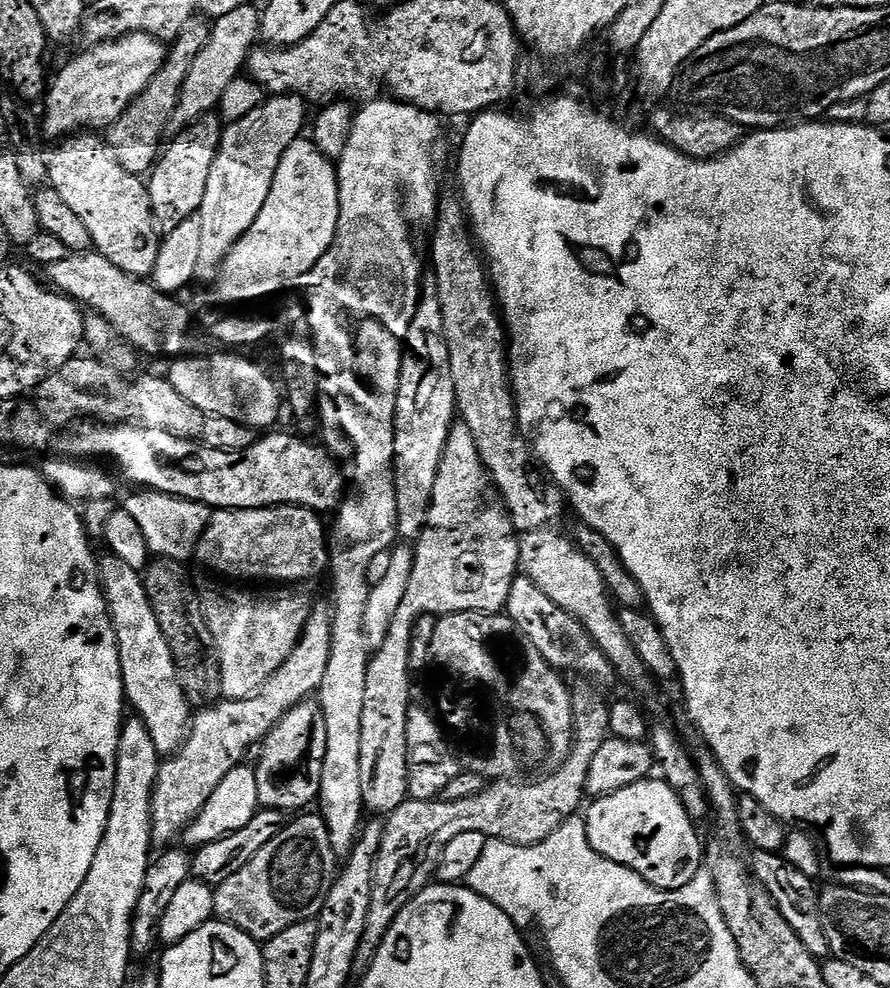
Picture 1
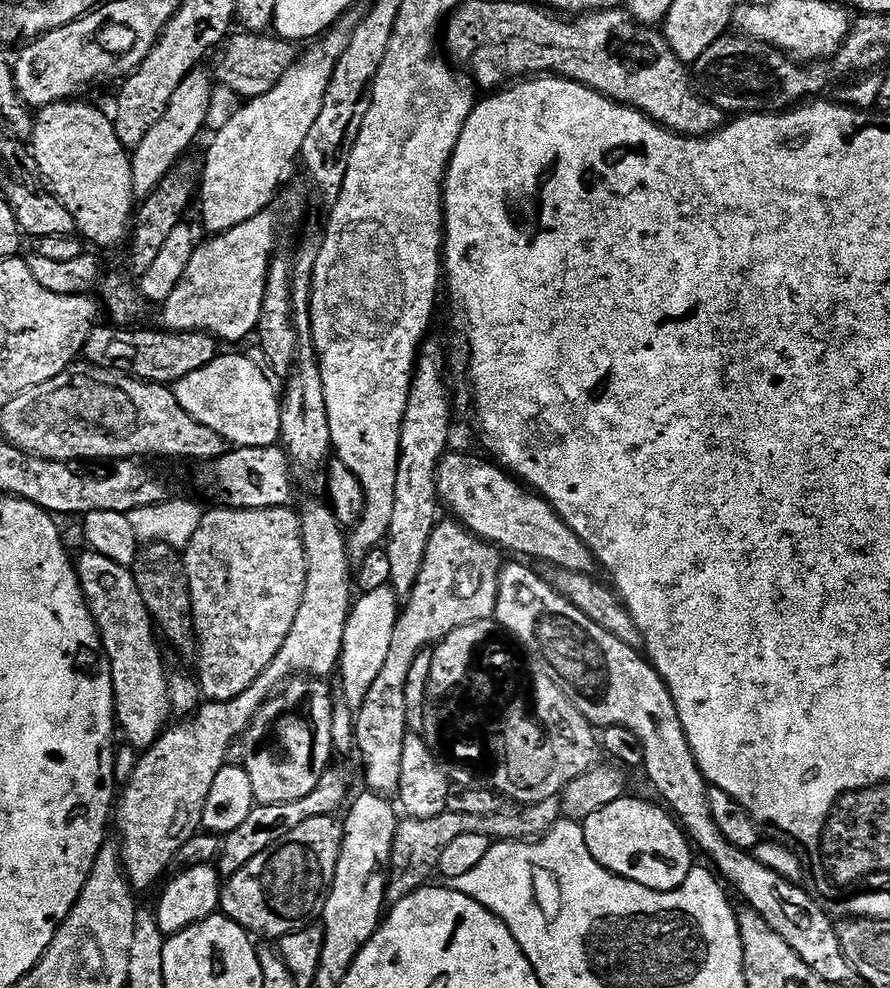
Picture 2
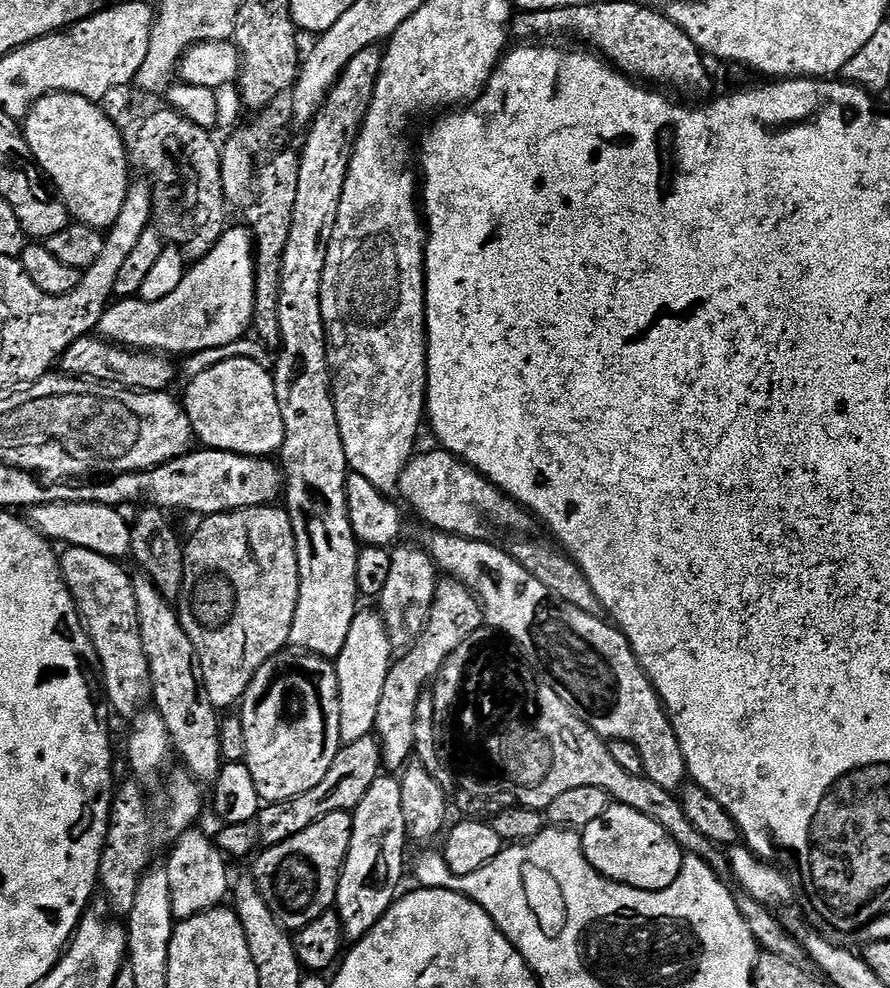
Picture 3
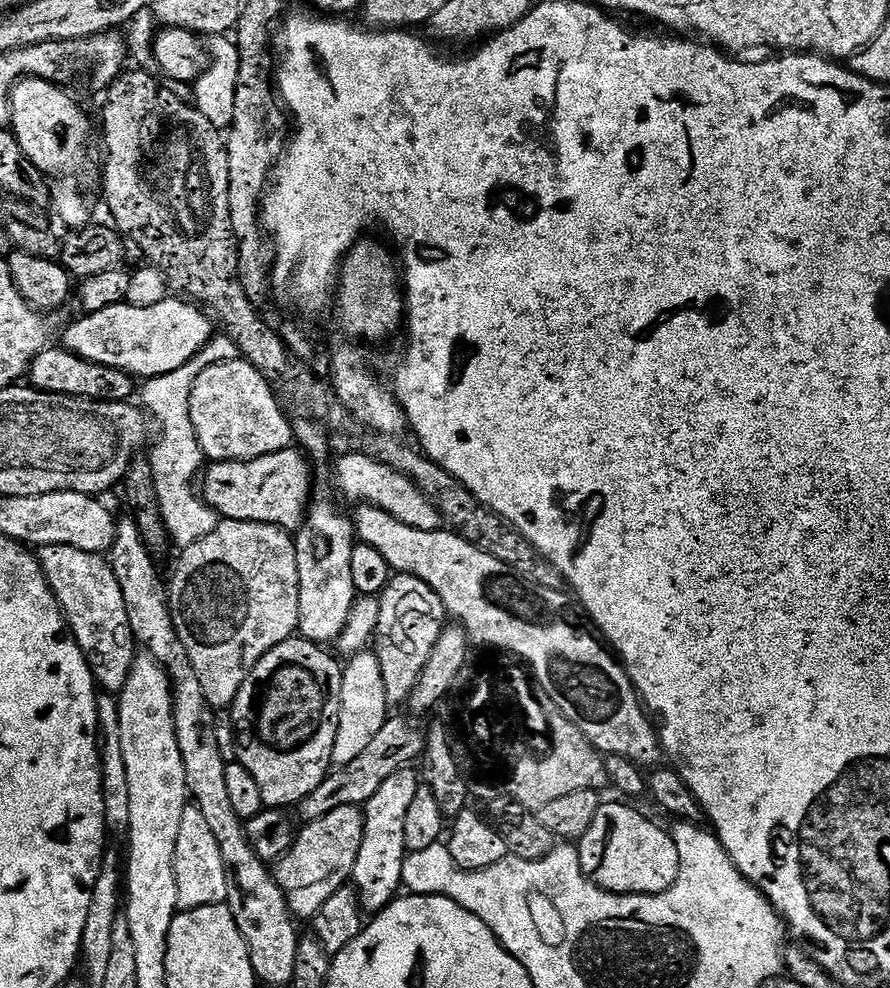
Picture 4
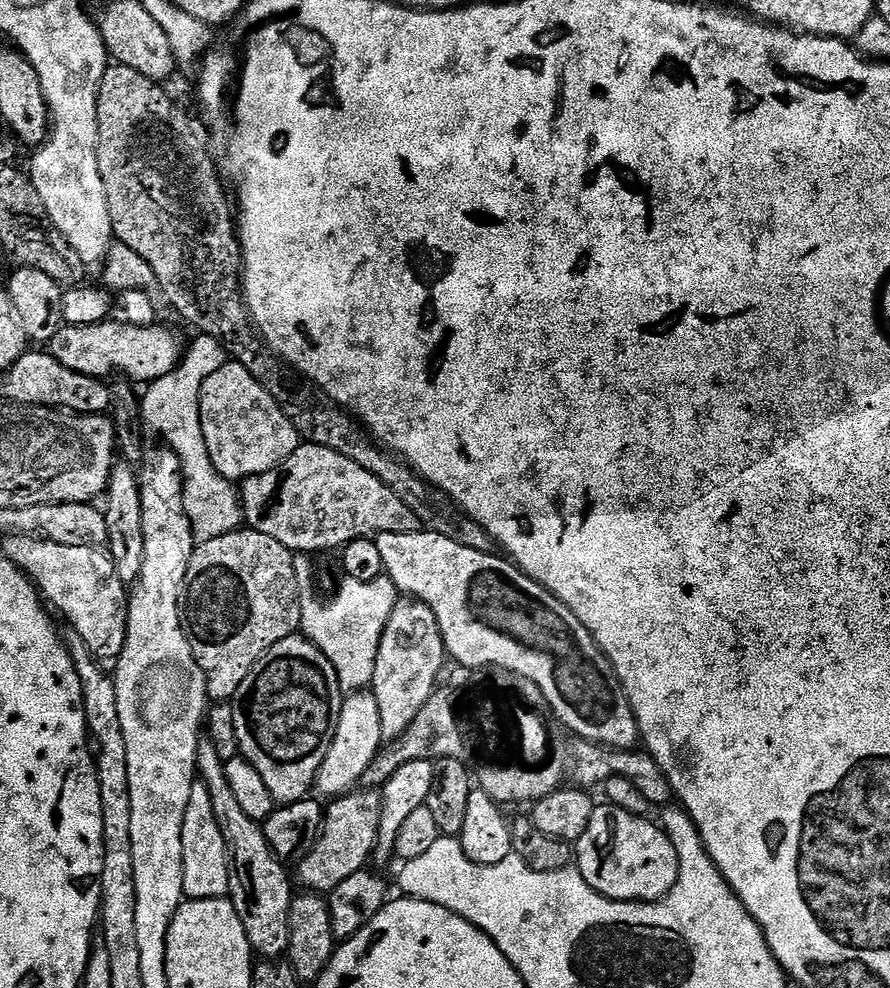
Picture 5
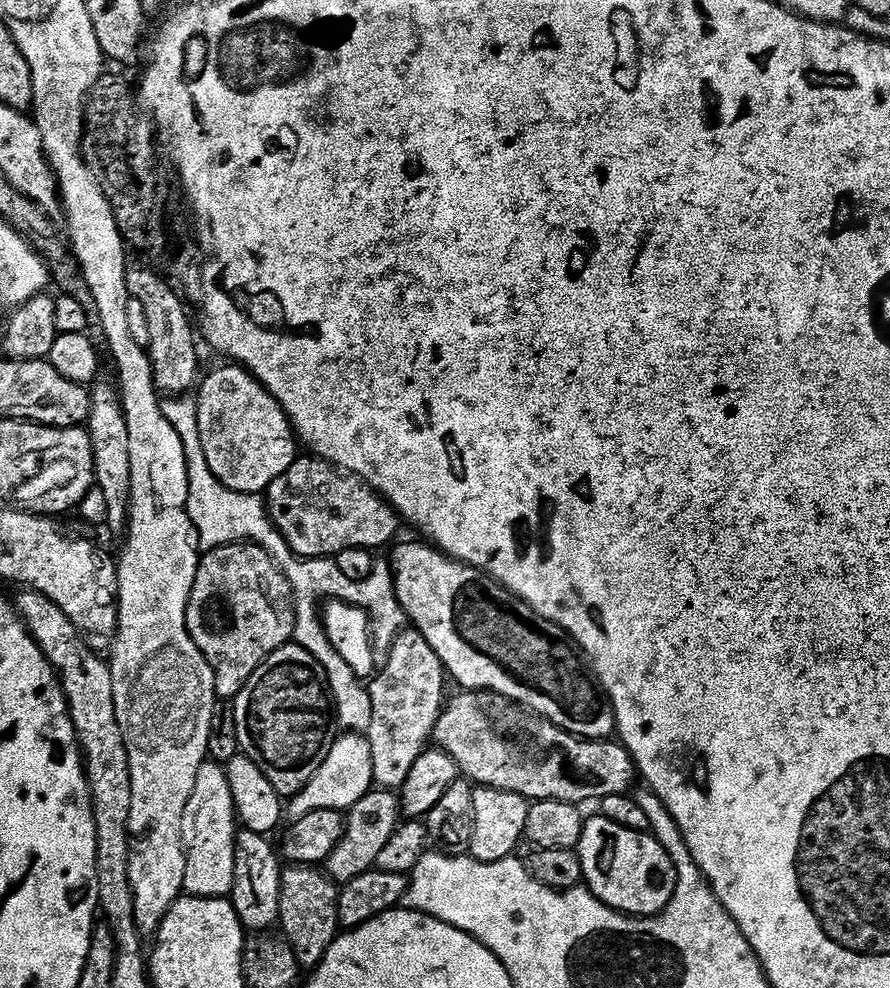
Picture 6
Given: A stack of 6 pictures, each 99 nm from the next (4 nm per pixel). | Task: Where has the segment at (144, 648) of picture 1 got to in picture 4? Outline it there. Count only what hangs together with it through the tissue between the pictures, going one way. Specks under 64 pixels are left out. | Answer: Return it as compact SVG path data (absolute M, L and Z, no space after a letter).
M61 544L43 545L38 559L64 611L64 619L92 666L97 685L108 694L123 692L138 659L138 645L126 614L122 586L118 586L118 578L114 578L111 563L103 555Z

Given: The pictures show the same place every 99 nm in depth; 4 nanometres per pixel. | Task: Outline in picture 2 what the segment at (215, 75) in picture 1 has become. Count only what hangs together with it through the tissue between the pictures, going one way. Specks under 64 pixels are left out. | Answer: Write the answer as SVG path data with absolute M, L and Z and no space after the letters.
M198 67L188 72L182 80L181 86L175 90L170 98L170 106L166 114L147 131L145 138L133 151L132 161L132 188L136 192L137 201L143 202L155 191L156 187L167 178L179 163L180 157L194 142L198 134L206 127L208 108L210 108L211 94L214 82L211 75Z

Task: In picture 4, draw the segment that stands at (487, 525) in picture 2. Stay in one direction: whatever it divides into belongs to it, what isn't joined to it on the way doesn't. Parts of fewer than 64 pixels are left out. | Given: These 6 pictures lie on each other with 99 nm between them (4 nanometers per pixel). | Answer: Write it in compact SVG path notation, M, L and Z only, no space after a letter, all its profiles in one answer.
M352 452L336 464L336 480L340 483L346 499L360 500L356 502L361 505L373 504L376 508L381 508L394 518L398 518L398 522L414 526L414 530L441 531L440 511L425 498L422 490L410 477L394 471L388 464L379 464L371 456L360 452Z

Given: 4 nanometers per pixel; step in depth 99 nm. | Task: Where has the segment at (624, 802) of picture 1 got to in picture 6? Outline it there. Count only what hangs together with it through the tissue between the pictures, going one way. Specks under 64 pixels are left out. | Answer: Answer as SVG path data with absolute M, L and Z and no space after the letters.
M599 814L589 815L584 822L579 846L580 861L584 871L583 883L607 908L622 912L625 916L659 916L660 911L674 898L676 867L670 854L655 835L635 832L610 818Z

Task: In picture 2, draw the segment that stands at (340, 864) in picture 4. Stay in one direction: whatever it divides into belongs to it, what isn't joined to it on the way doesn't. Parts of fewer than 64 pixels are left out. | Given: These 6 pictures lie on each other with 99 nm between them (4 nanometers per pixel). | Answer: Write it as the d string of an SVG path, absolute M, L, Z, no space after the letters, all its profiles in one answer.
M335 815L323 816L322 818L310 818L310 822L302 822L302 826L298 826L294 830L290 830L290 834L286 834L286 838L278 838L278 842L274 842L274 846L270 846L266 850L262 850L262 854L258 854L254 858L250 858L250 862L246 862L246 866L242 866L242 870L238 870L238 874L227 877L226 883L220 889L220 906L219 911L223 915L231 918L238 926L242 926L245 932L260 936L273 936L279 938L286 934L294 934L294 930L302 930L309 922L316 922L324 915L324 907L326 906L326 898L332 889L334 882L334 874L338 866L338 854L340 847L344 841L344 826Z

